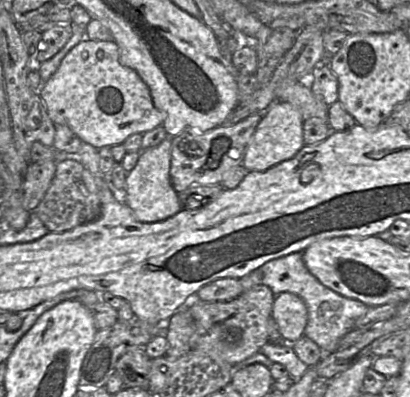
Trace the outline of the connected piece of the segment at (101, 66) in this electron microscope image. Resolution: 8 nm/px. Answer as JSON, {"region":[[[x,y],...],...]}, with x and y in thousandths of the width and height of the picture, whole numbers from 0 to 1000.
{"region":[[[198,101],[102,214],[95,242],[132,312],[166,317],[202,358],[234,373],[295,363],[317,340],[398,310],[398,282],[376,267],[359,212],[329,176],[293,159],[278,101]]]}

